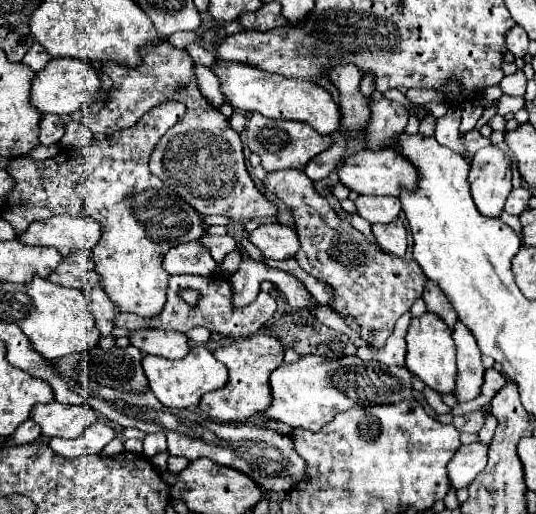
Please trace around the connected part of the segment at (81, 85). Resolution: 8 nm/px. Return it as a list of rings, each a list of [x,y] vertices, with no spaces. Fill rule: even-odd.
[[[51,59],[47,67],[35,73],[31,85],[31,99],[29,103],[39,113],[55,113],[55,115],[71,115],[75,109],[97,99],[101,87],[99,75],[91,69],[89,63],[81,59]]]

